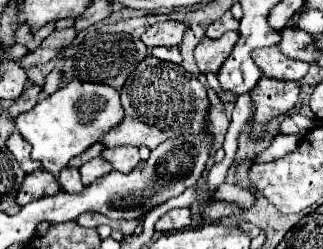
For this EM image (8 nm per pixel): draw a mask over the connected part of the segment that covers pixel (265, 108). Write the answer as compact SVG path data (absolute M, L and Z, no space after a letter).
M261 78L257 86L251 90L253 102L255 102L255 114L253 114L253 136L259 140L263 134L263 124L271 118L283 114L285 110L293 108L299 96L299 84L297 82L281 82L275 78Z

